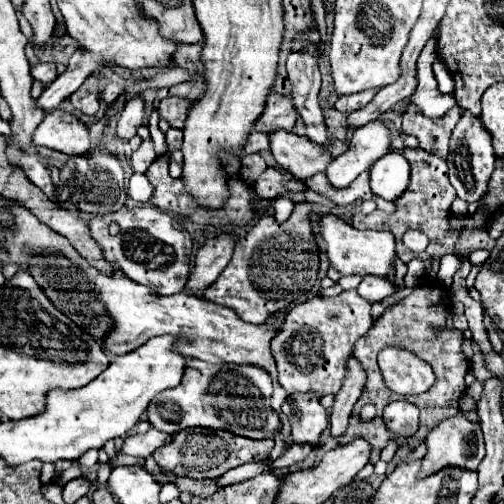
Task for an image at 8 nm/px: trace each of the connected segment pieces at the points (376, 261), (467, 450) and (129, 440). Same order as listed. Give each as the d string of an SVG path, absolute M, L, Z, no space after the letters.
M323 216L319 220L319 226L321 226L321 236L327 242L329 262L341 272L341 276L351 276L351 274L359 274L359 276L371 274L379 278L389 276L395 262L395 238L391 236L391 232L357 230L335 216Z
M461 412L455 418L443 420L441 424L437 424L429 434L427 434L427 452L423 456L421 462L421 470L419 470L419 478L423 476L431 476L435 472L441 472L443 468L455 466L455 468L467 468L467 470L477 470L479 462L485 456L485 444L483 444L483 432L479 424L471 424Z
M149 428L145 434L131 434L125 438L125 444L121 448L123 454L129 454L129 456L151 456L157 448L165 446L171 442L171 436L159 432L157 428Z

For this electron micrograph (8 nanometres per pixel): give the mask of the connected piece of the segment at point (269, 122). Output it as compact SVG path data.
M271 92L265 110L255 122L257 132L275 132L275 130L293 130L297 120L297 110L293 106L293 100L287 96L281 96L277 92Z

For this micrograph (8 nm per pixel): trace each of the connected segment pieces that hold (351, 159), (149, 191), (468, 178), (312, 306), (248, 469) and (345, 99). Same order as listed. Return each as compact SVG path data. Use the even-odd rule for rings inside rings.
M373 120L357 128L349 144L351 148L333 158L333 162L325 168L333 188L347 188L363 170L371 168L371 164L387 152L391 144L391 132L383 126L381 120Z
M133 174L131 182L129 182L129 196L135 200L135 202L149 202L151 196L153 196L153 186L151 182L145 178L145 174Z
M465 112L451 134L449 156L447 156L449 180L461 200L465 200L467 204L473 204L487 192L487 184L489 184L491 172L495 168L495 158L497 156L491 146L491 136L487 134L487 130L483 130L481 120L477 116L473 116L471 112Z
M343 290L335 298L313 296L307 302L297 304L285 316L281 332L271 342L281 388L289 396L295 392L315 392L323 398L325 394L339 392L339 368L345 366L353 344L367 334L371 324L371 304L363 300L357 290Z
M265 460L265 462L249 462L249 464L243 464L243 466L235 468L235 470L225 472L221 478L218 478L217 484L223 487L227 486L227 484L233 484L233 482L241 482L241 480L253 478L257 474L265 474L265 472L271 472L269 460Z
M365 90L365 92L359 92L359 94L351 94L351 96L341 96L341 98L337 98L335 108L341 114L349 114L349 112L363 108L373 96L375 96L375 90Z

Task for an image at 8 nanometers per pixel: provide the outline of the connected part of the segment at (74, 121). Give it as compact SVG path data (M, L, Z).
M63 110L45 114L33 134L33 142L69 156L85 156L91 150L87 126L77 116Z

